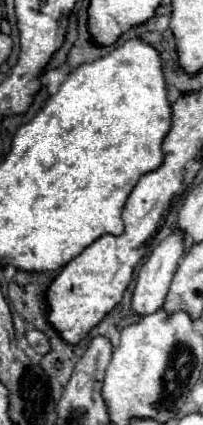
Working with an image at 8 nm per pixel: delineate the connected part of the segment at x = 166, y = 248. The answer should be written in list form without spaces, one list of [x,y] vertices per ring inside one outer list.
[[[172,230],[172,234],[150,252],[148,260],[138,272],[136,288],[132,294],[134,314],[148,316],[162,306],[182,256],[184,256],[184,236],[182,232]]]

